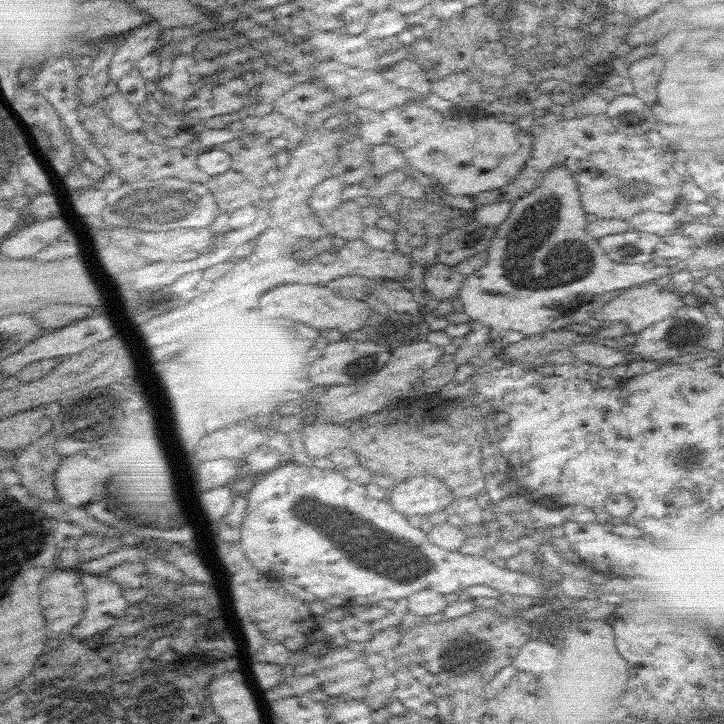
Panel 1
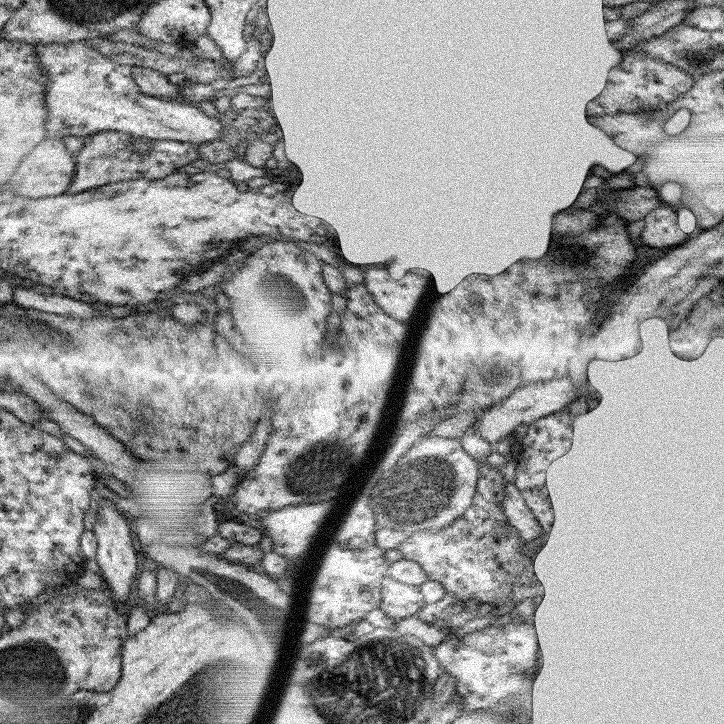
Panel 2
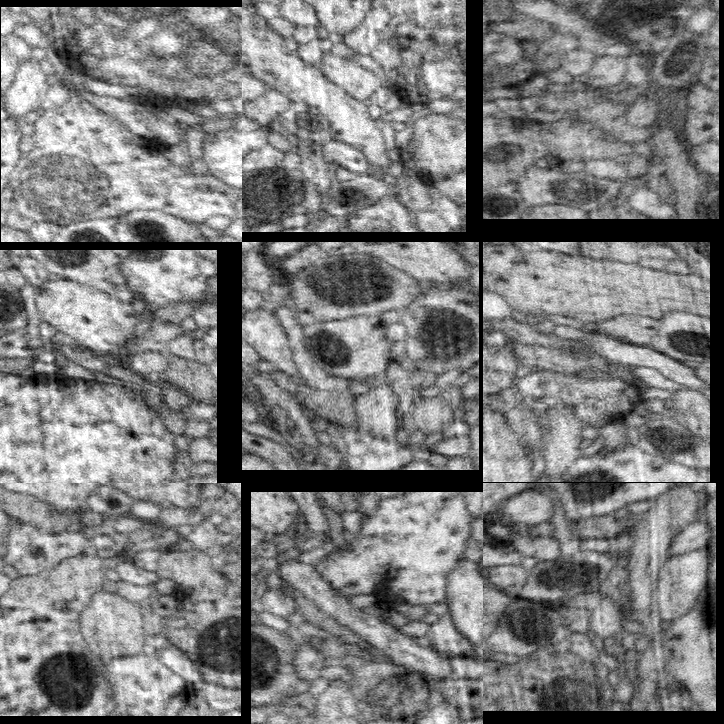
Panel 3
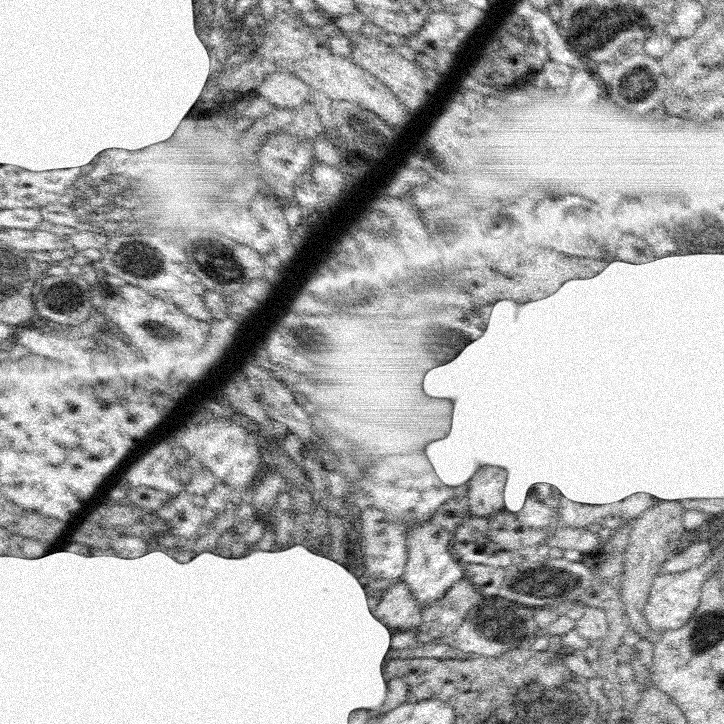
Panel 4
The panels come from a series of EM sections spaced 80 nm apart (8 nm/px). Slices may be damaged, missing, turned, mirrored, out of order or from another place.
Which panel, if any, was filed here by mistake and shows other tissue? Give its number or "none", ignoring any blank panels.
2

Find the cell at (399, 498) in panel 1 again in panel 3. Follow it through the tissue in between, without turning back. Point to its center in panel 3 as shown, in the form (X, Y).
(268, 508)

